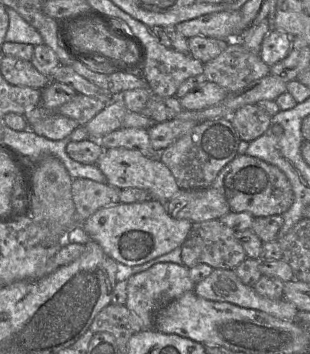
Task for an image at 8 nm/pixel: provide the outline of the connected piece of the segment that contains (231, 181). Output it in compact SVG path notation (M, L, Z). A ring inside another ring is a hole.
M238 154L221 169L211 186L226 197L231 211L249 212L255 218L282 215L294 201L287 176L277 166L249 155Z

